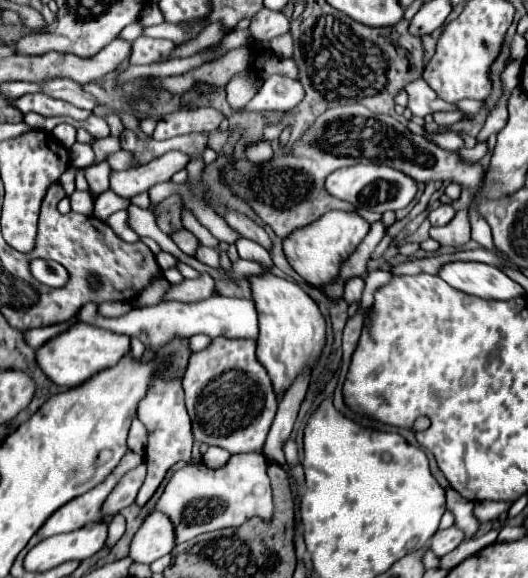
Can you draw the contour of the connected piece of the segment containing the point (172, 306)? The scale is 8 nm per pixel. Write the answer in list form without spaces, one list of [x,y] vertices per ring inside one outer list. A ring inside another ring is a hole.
[[[212,295],[210,299],[198,303],[178,303],[178,301],[160,301],[158,305],[132,309],[122,317],[108,319],[98,313],[98,305],[84,305],[76,315],[82,323],[92,323],[96,327],[122,333],[128,337],[138,337],[146,349],[158,349],[174,337],[192,337],[204,333],[208,337],[228,337],[228,339],[258,339],[258,315],[250,299],[230,299]]]

